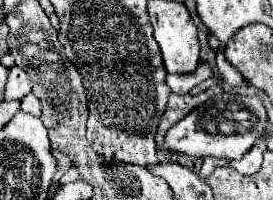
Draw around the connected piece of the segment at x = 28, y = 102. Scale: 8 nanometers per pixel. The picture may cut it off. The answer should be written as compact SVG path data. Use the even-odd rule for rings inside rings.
M30 93L30 95L26 95L24 99L22 99L22 109L24 111L28 111L28 113L32 113L32 115L42 115L42 105L40 105L40 99L34 95L34 93Z

